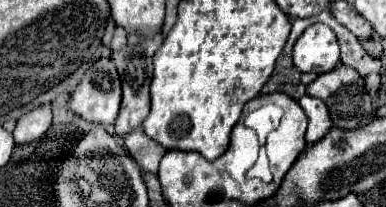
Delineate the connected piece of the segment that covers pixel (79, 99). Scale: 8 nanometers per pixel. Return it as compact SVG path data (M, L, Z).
M99 58L93 66L89 66L87 72L83 74L81 82L77 84L77 88L71 92L71 96L67 100L67 108L71 112L75 112L77 116L81 116L87 122L105 124L105 126L115 124L119 106L121 106L121 80L119 80L119 74L117 74L111 58Z

